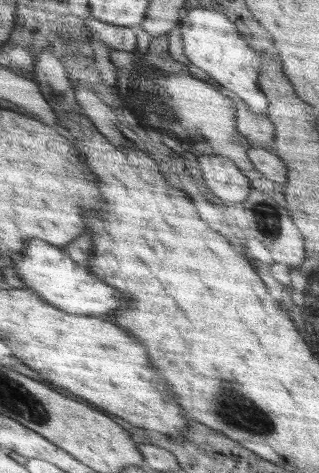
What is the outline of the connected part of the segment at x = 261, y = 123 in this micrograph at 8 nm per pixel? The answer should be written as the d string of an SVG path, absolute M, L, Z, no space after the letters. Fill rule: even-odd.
M235 98L236 127L242 136L258 145L270 146L275 135L275 126L266 115L255 115L243 99Z

